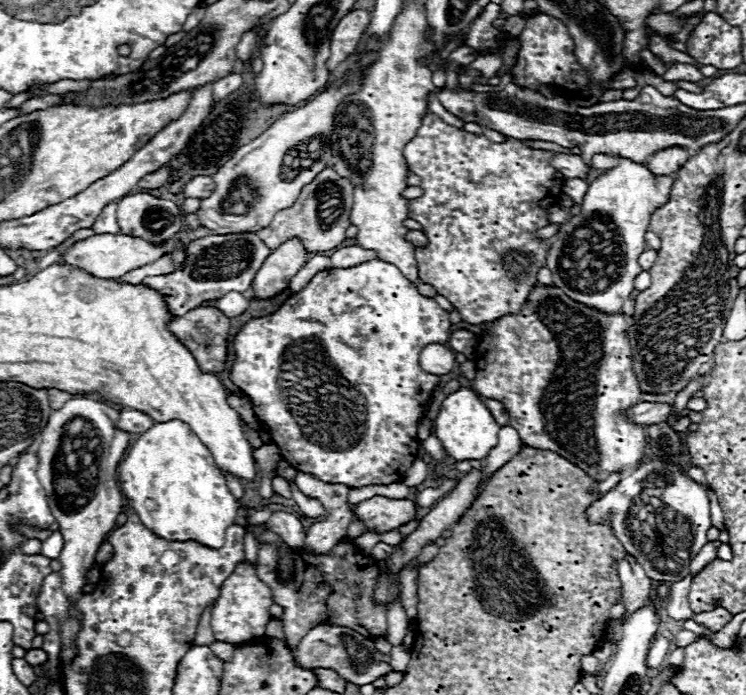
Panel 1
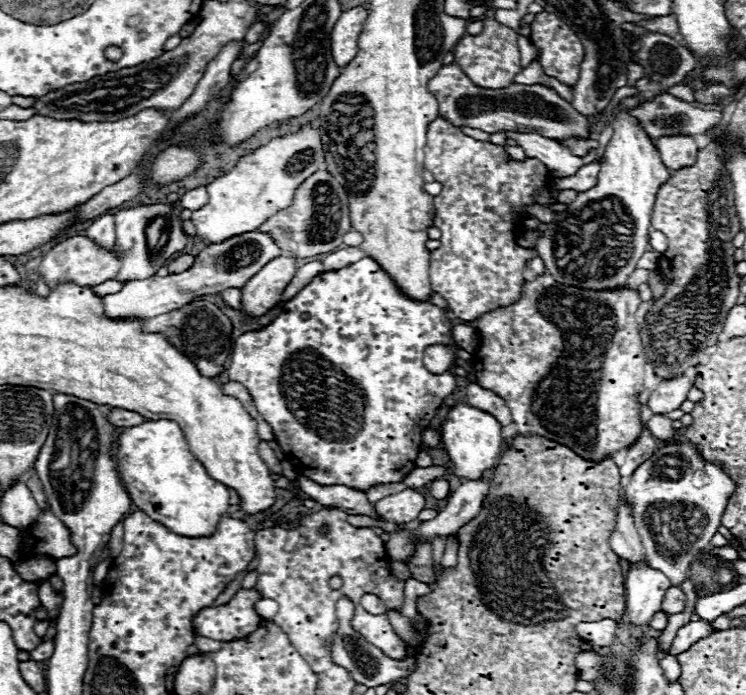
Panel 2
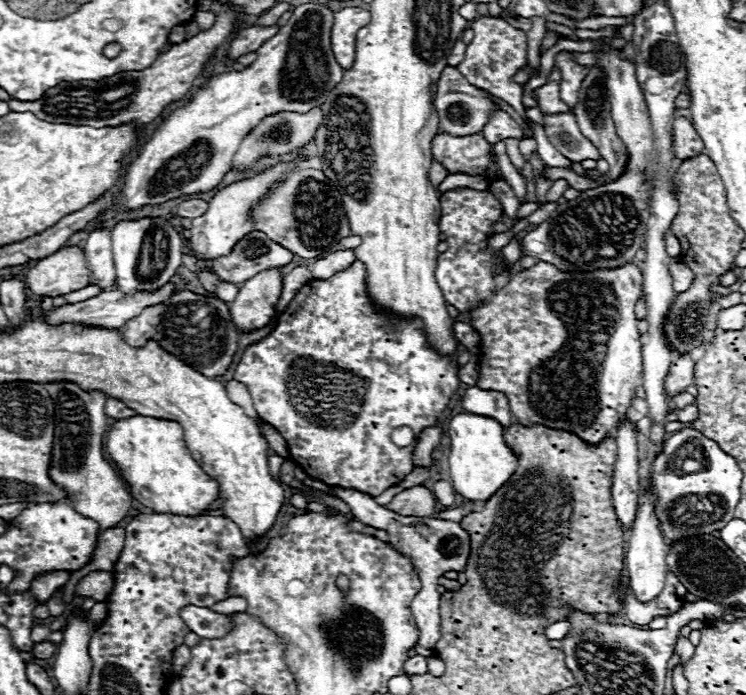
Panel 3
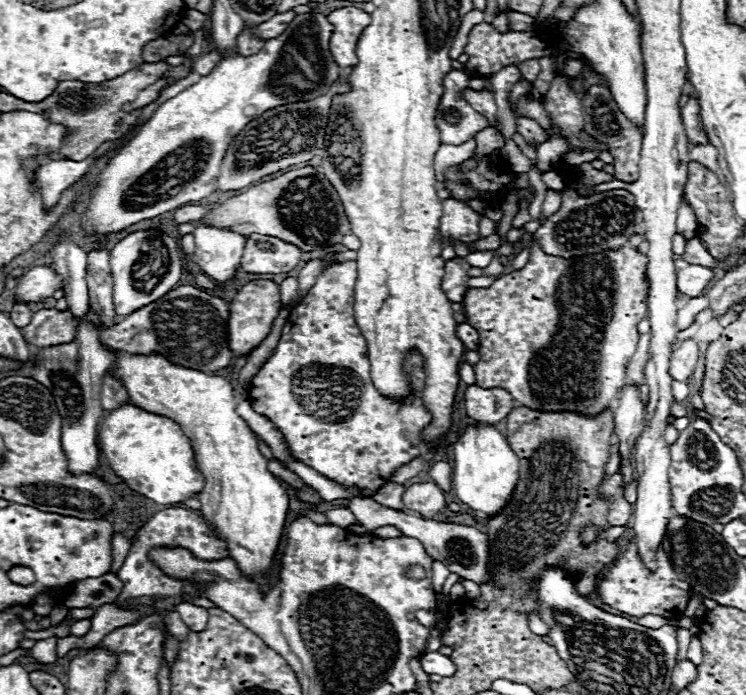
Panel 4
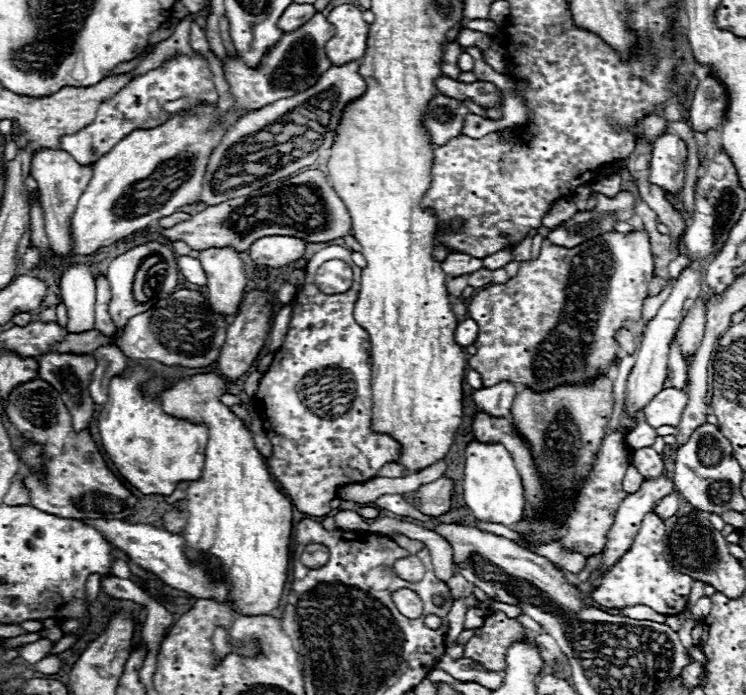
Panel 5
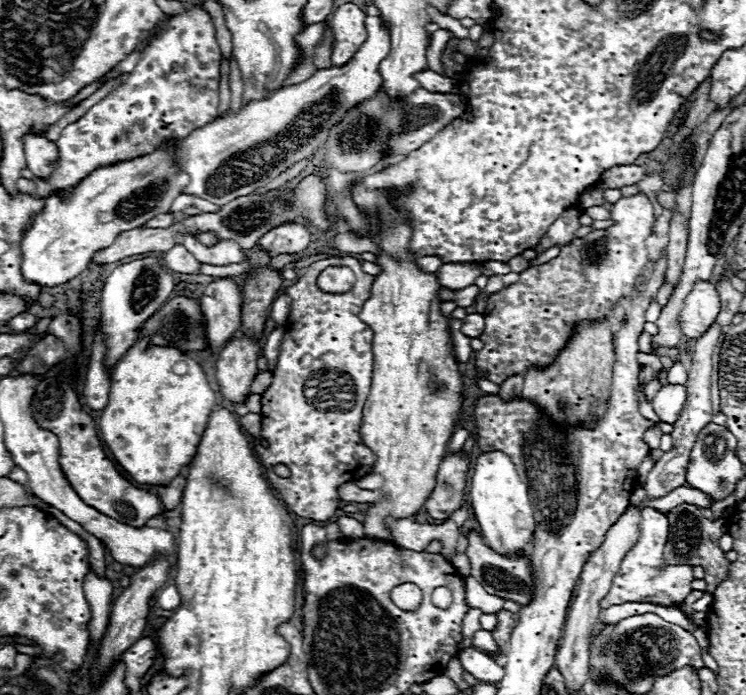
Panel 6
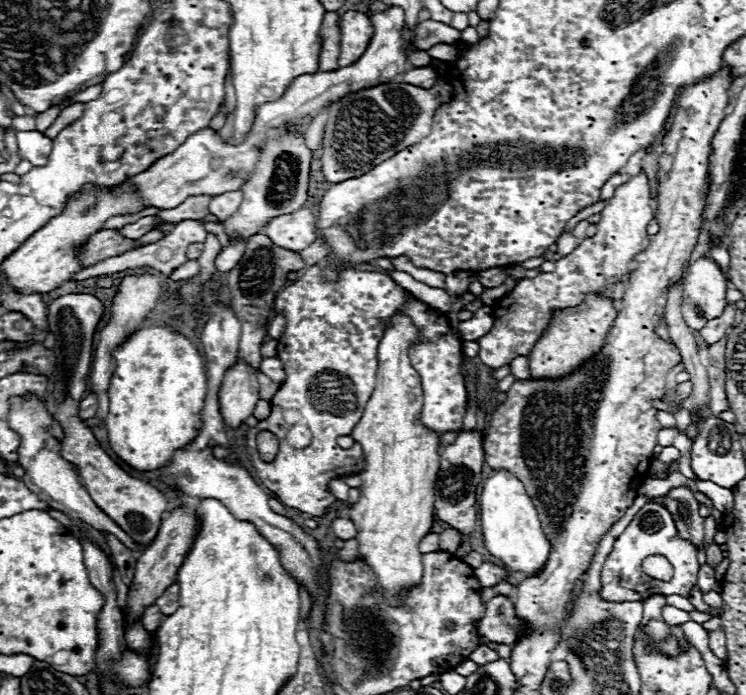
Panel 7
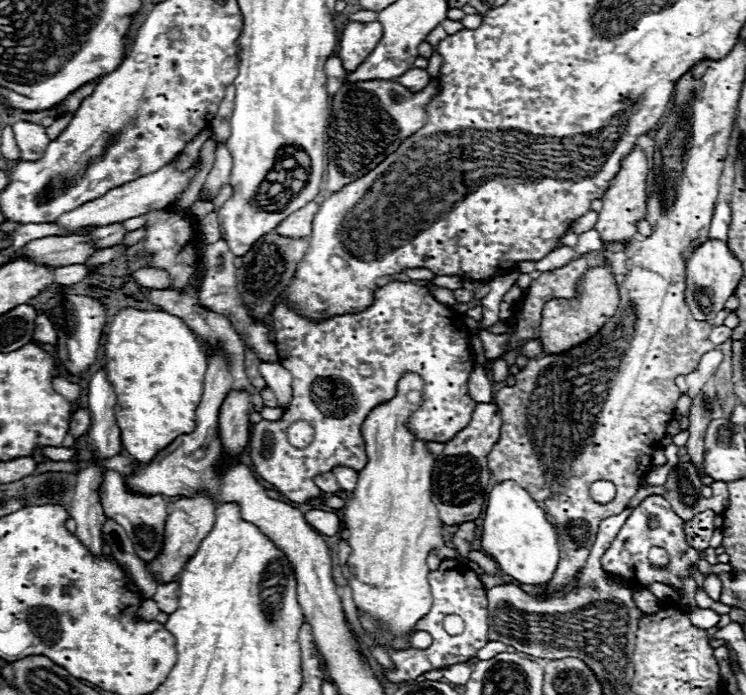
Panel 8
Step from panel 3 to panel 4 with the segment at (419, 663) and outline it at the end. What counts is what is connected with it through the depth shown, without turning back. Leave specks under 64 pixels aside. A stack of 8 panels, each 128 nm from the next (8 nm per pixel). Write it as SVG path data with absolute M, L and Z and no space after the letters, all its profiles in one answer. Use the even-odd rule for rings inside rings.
M428 652L422 656L422 670L426 674L440 674L440 676L454 676L456 672L456 664L440 654L440 652Z

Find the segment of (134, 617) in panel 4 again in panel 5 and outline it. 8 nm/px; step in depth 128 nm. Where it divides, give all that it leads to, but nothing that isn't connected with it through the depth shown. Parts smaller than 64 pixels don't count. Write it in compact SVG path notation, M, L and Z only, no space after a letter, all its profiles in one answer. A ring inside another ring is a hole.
M48 656L48 658L42 658L40 662L34 664L34 668L42 674L56 674L60 670L60 658L58 656Z

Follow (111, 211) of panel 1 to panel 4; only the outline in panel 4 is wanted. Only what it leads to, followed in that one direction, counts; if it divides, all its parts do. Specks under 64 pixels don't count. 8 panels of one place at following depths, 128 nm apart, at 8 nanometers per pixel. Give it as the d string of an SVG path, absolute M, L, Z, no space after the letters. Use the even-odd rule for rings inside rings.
M96 250L88 254L86 282L90 290L92 310L100 316L104 326L112 326L116 322L114 304L112 304L112 274L110 274L110 254L106 250Z

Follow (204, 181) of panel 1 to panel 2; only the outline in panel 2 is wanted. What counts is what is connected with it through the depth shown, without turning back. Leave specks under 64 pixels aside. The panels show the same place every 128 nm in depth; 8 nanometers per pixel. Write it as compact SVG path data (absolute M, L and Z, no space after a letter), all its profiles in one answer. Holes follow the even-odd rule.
M200 186L200 188L194 188L190 192L186 192L180 200L180 206L184 210L200 210L204 204L208 202L208 192L206 192L206 186Z

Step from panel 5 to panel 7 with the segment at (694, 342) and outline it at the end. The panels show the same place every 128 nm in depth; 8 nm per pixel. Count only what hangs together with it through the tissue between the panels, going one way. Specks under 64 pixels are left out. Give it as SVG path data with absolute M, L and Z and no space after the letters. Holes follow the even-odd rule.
M700 256L684 274L682 316L692 330L702 330L708 320L722 316L726 308L728 280L710 256Z

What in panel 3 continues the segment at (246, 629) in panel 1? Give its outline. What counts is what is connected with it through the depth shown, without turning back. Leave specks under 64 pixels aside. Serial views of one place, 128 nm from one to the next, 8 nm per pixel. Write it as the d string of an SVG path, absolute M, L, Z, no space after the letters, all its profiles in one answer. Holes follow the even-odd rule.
M184 606L180 610L182 620L186 626L196 632L200 638L222 638L230 630L230 620L218 612L212 612L210 608L200 606Z

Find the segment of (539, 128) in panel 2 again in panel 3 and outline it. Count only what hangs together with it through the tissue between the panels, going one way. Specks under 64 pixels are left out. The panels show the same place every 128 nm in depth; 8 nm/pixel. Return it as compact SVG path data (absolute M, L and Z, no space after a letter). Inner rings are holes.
M446 66L442 70L440 80L438 80L438 92L434 98L434 106L436 106L438 118L440 118L440 132L452 134L452 136L470 136L470 134L482 132L482 128L488 122L490 110L496 110L496 106L490 102L486 92L468 84L468 80L454 66ZM553 67L548 76L548 82L536 90L538 92L538 108L542 114L562 114L562 112L572 112L562 100L560 100L560 70Z

